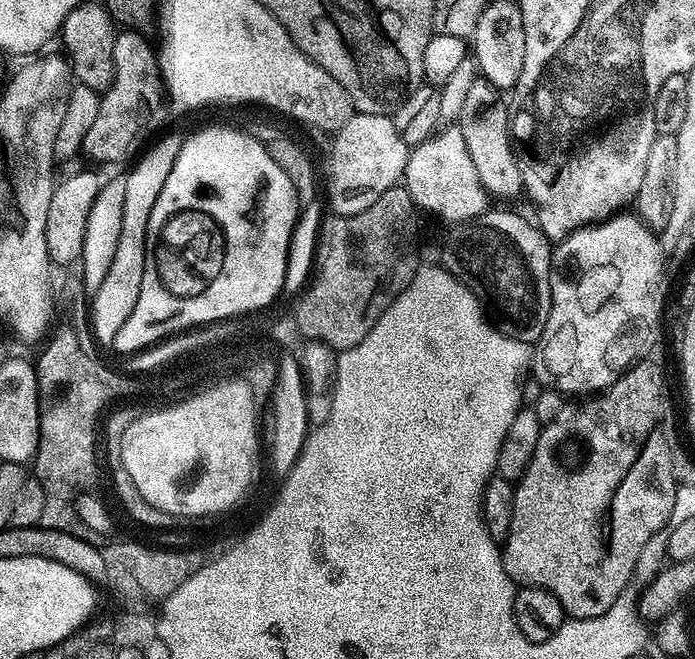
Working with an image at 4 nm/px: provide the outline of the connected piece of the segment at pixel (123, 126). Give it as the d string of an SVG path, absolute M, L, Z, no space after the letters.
M127 30L116 33L112 86L101 95L98 118L86 133L82 149L83 155L100 164L131 161L145 147L144 139L151 132L158 131L164 120L166 93L160 78L158 56L153 45L152 48L148 45L148 38L147 35Z

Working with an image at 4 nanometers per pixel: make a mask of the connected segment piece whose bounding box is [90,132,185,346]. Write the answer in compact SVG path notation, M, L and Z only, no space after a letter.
M176 132L166 135L153 148L145 147L139 159L131 165L133 168L124 176L126 199L122 209L122 234L118 234L114 262L110 262L110 270L106 270L106 278L102 278L102 286L98 286L98 290L90 296L90 320L92 318L90 332L107 340L110 346L115 345L118 330L122 330L126 318L130 318L134 305L138 303L146 262L146 226L150 222L150 210L154 210L154 202L158 202L158 194L162 194L162 186L166 186L166 178L170 178L170 170L174 170L174 162L184 142L185 137Z

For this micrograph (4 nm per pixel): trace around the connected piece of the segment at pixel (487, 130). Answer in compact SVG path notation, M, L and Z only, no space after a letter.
M478 78L467 95L458 127L466 138L466 150L470 150L470 159L474 162L474 170L478 170L478 178L485 192L495 199L497 196L500 200L512 200L525 191L524 179L517 149L516 152L512 149L514 141L510 127L509 105L496 104L496 96L498 89L487 80Z

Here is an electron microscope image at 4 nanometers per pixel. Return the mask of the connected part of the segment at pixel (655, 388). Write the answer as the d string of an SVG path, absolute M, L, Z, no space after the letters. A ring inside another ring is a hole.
M647 360L638 361L628 369L624 375L619 376L613 384L605 391L593 395L591 398L584 398L581 404L572 405L572 402L565 403L561 413L558 414L549 424L543 425L538 438L538 446L534 446L534 458L530 458L530 466L515 481L514 487L514 518L510 518L510 534L502 541L502 555L504 558L504 569L513 585L525 588L541 588L554 598L564 608L565 617L574 620L585 620L586 618L598 618L618 602L618 598L626 591L629 591L631 580L636 576L636 563L650 538L654 538L659 532L668 528L668 519L674 510L674 494L676 487L672 485L673 472L668 472L668 448L664 445L664 436L660 436L658 418L664 416L664 407L660 405L660 378L663 372L658 370L655 362ZM571 436L581 436L588 443L588 461L581 466L577 472L566 472L560 465L560 447L567 442Z

